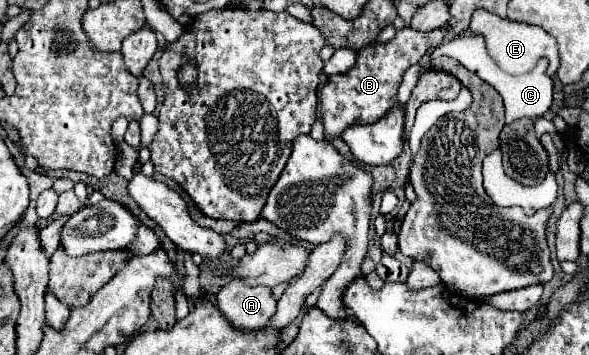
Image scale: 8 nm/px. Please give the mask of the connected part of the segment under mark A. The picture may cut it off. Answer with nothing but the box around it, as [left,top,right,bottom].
[217,281,277,329]

